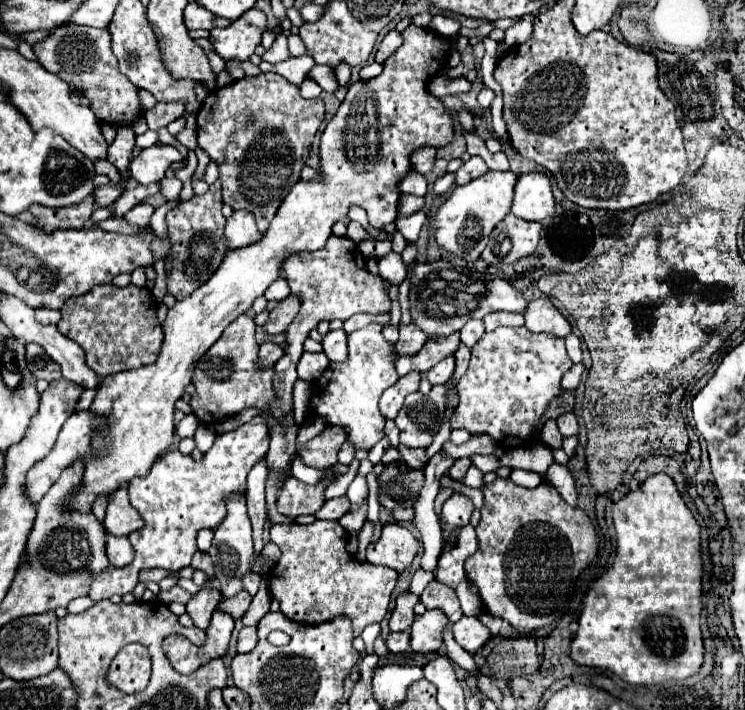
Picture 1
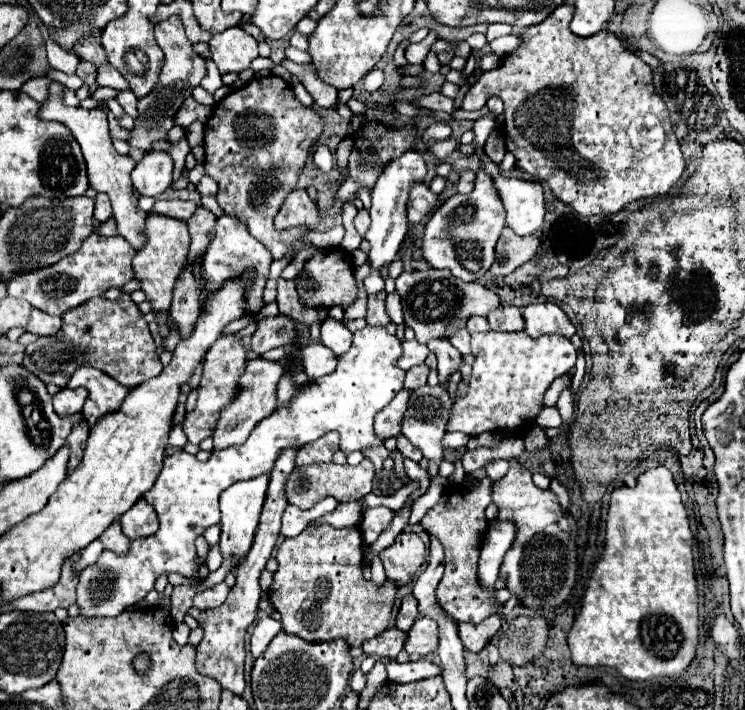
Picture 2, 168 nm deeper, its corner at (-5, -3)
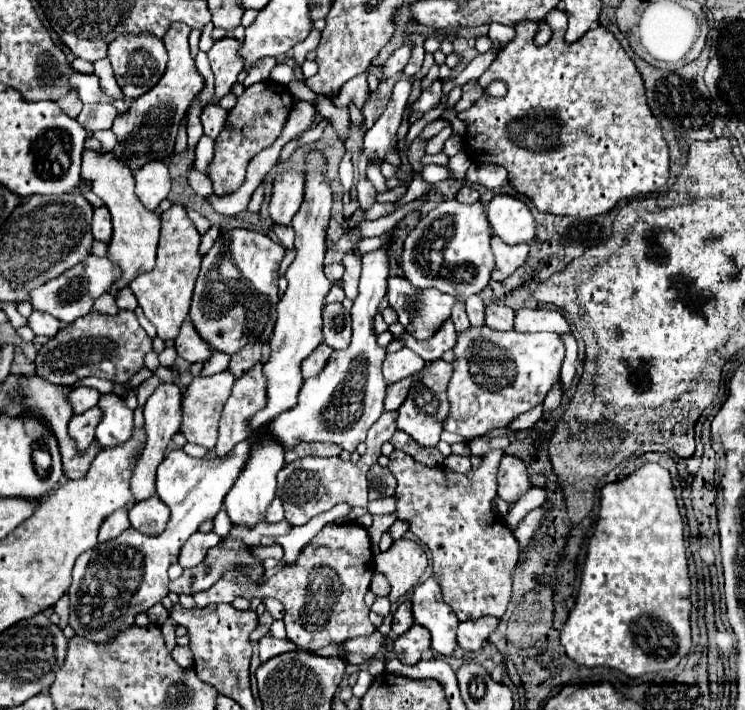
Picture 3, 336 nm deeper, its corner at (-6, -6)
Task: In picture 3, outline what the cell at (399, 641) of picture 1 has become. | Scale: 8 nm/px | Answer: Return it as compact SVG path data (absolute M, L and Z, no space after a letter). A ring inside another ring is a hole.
M374 631L368 637L346 639L346 643L342 643L340 657L352 665L364 665L384 649L384 643L386 641L384 641L384 635L380 631Z

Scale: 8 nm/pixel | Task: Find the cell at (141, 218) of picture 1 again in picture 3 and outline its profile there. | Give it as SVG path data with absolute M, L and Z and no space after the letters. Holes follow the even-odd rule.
M188 209L188 215L190 215L190 219L193 220L201 236L204 235L211 228L210 221L204 216L197 213L196 211L192 211L192 209Z

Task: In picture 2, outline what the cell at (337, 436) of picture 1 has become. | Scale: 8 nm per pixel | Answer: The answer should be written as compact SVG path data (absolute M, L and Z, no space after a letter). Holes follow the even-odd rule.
M327 432L315 442L309 442L299 448L297 466L311 466L311 464L329 464L333 462L333 454L339 450L339 436L337 432Z

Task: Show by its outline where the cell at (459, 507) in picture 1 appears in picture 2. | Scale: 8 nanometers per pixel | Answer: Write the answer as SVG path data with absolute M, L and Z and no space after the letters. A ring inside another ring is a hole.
M485 478L477 484L475 490L465 490L465 486L447 486L449 490L441 496L441 500L423 516L421 526L437 536L445 548L445 574L437 586L437 602L439 606L451 614L457 622L481 622L483 618L491 616L493 610L499 608L499 602L493 600L491 594L483 592L475 582L479 548L483 536L487 532L487 518L485 508L491 504L491 480Z

